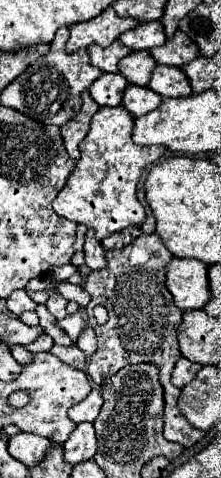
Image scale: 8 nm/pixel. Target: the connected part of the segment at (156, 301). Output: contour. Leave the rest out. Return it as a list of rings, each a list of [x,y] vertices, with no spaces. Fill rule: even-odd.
[[[141,234],[131,244],[121,250],[107,250],[107,268],[91,272],[83,284],[83,288],[91,294],[91,302],[87,306],[89,324],[97,334],[97,350],[89,358],[87,374],[95,384],[103,384],[109,376],[121,370],[127,364],[153,362],[161,372],[161,384],[165,388],[165,438],[181,444],[183,448],[191,448],[199,442],[205,432],[193,428],[185,416],[177,410],[179,388],[175,388],[169,378],[175,362],[179,360],[179,344],[177,344],[177,328],[181,324],[183,310],[173,304],[173,298],[165,286],[167,264],[173,258],[169,250],[165,250],[163,242],[157,234]],[[103,304],[109,310],[109,320],[105,324],[97,324],[93,316],[93,308]]]

